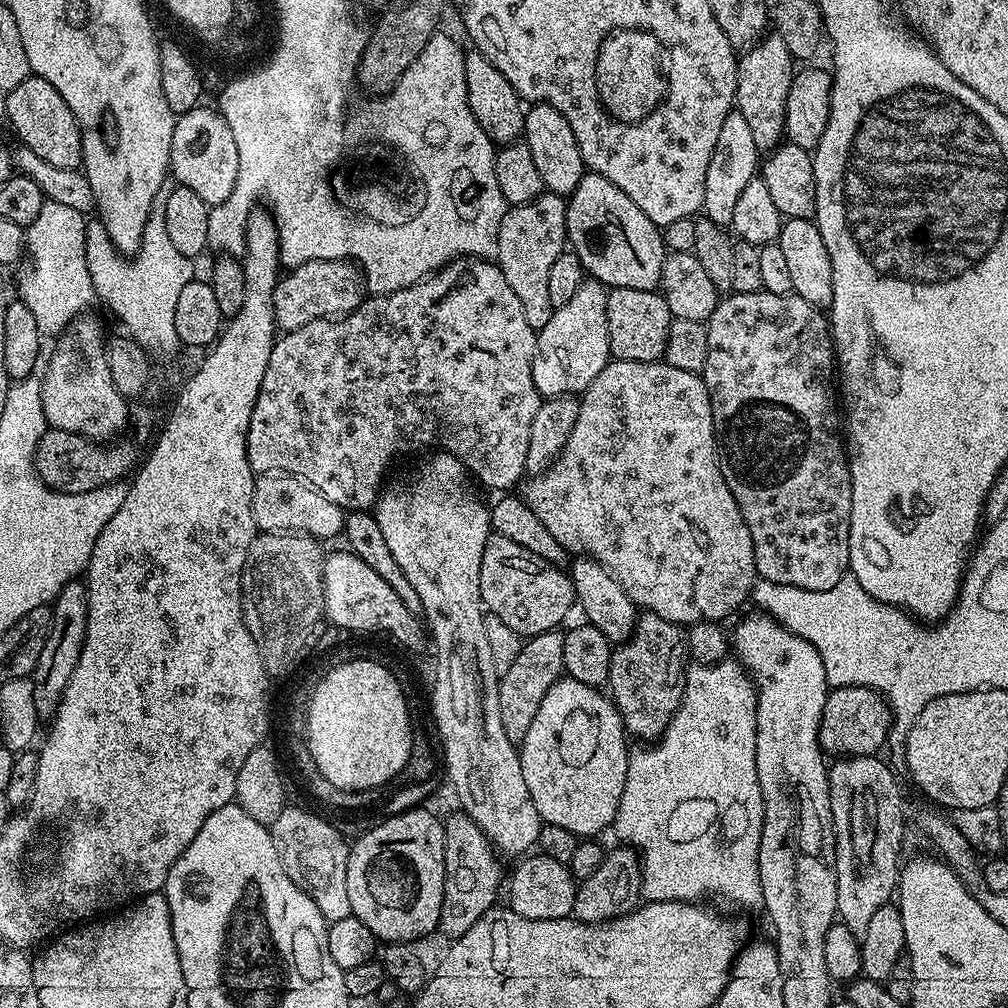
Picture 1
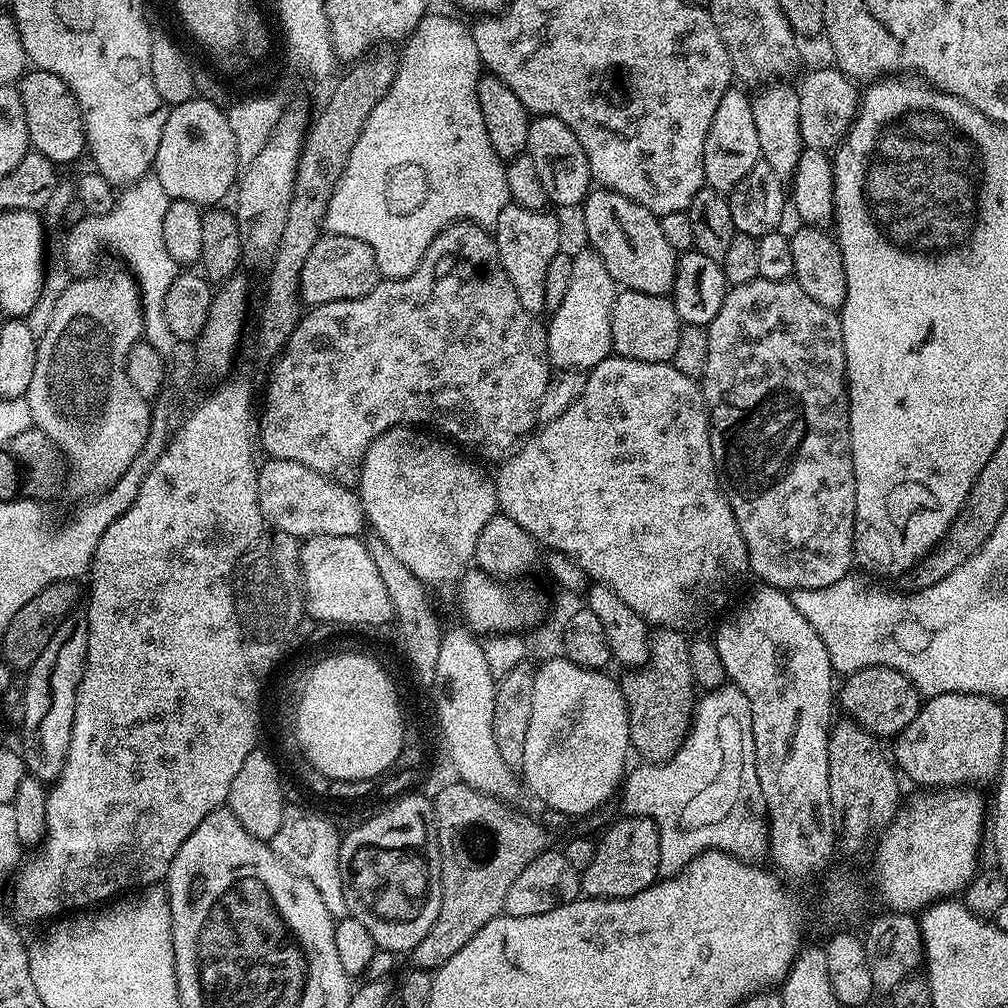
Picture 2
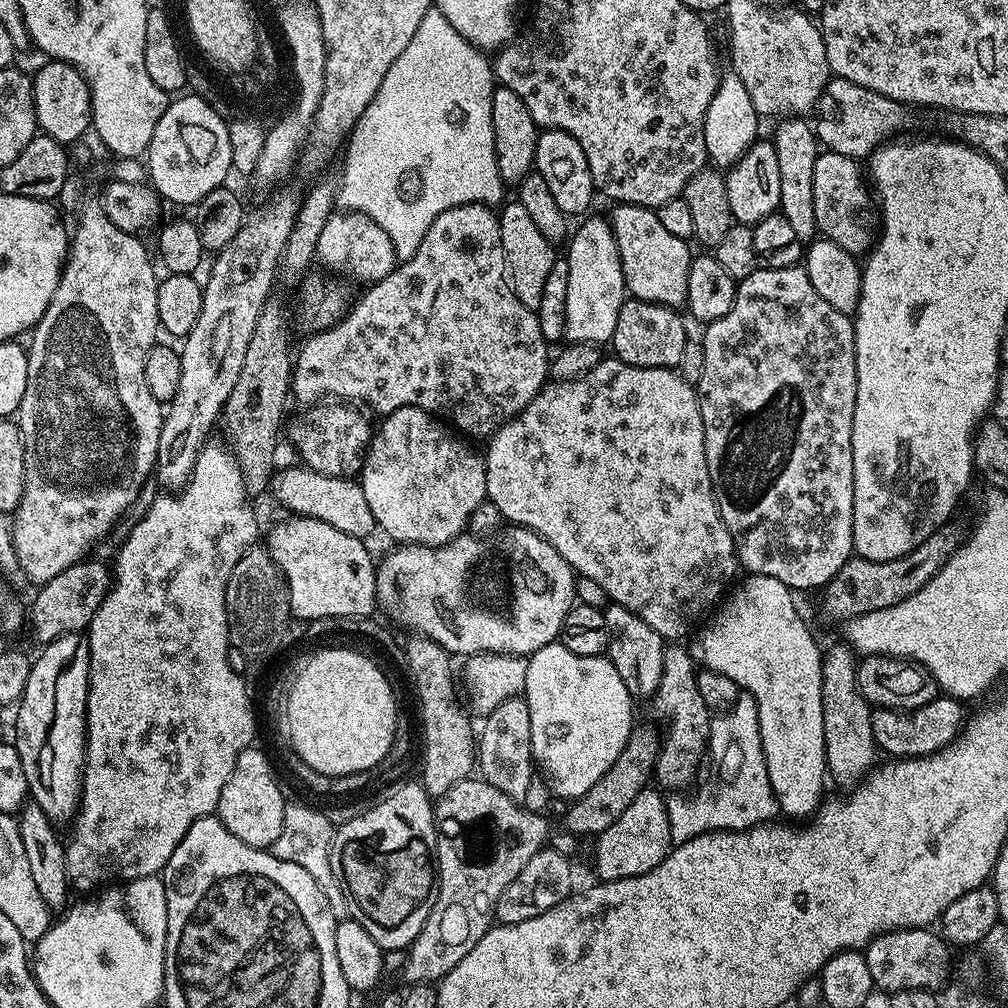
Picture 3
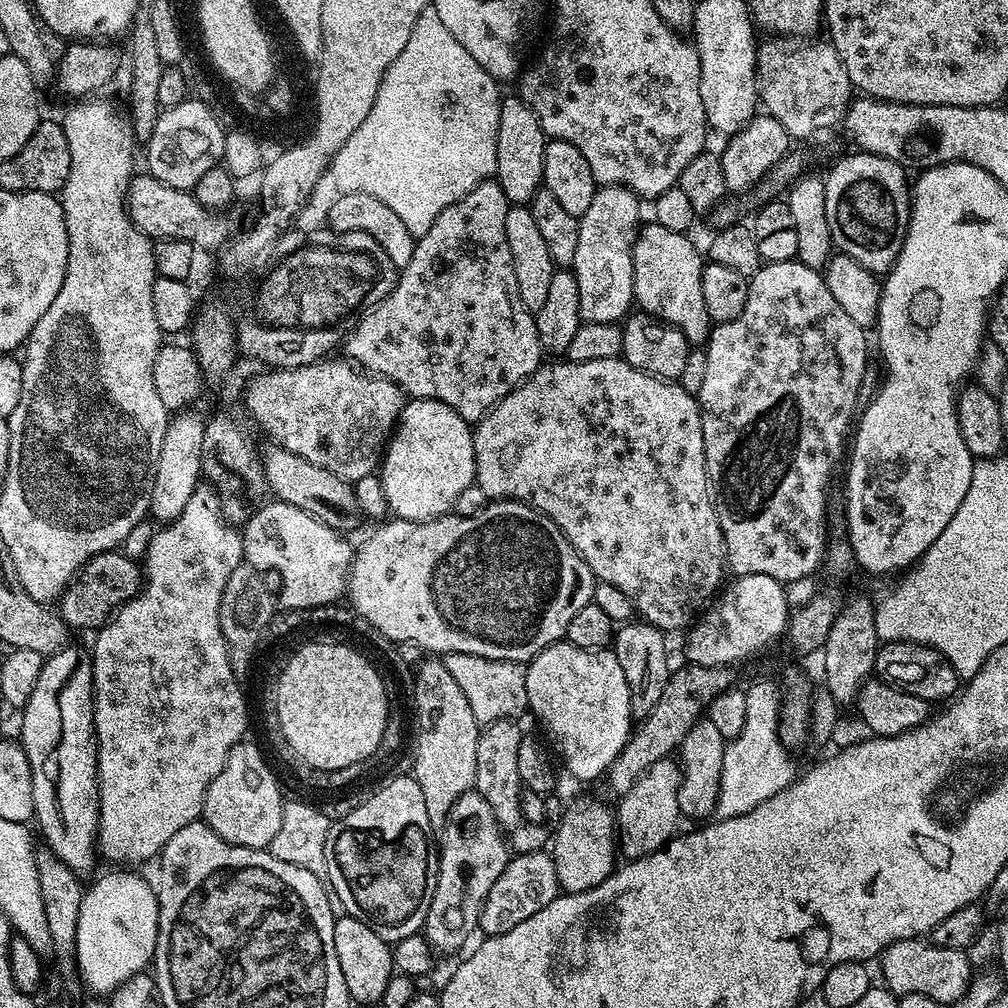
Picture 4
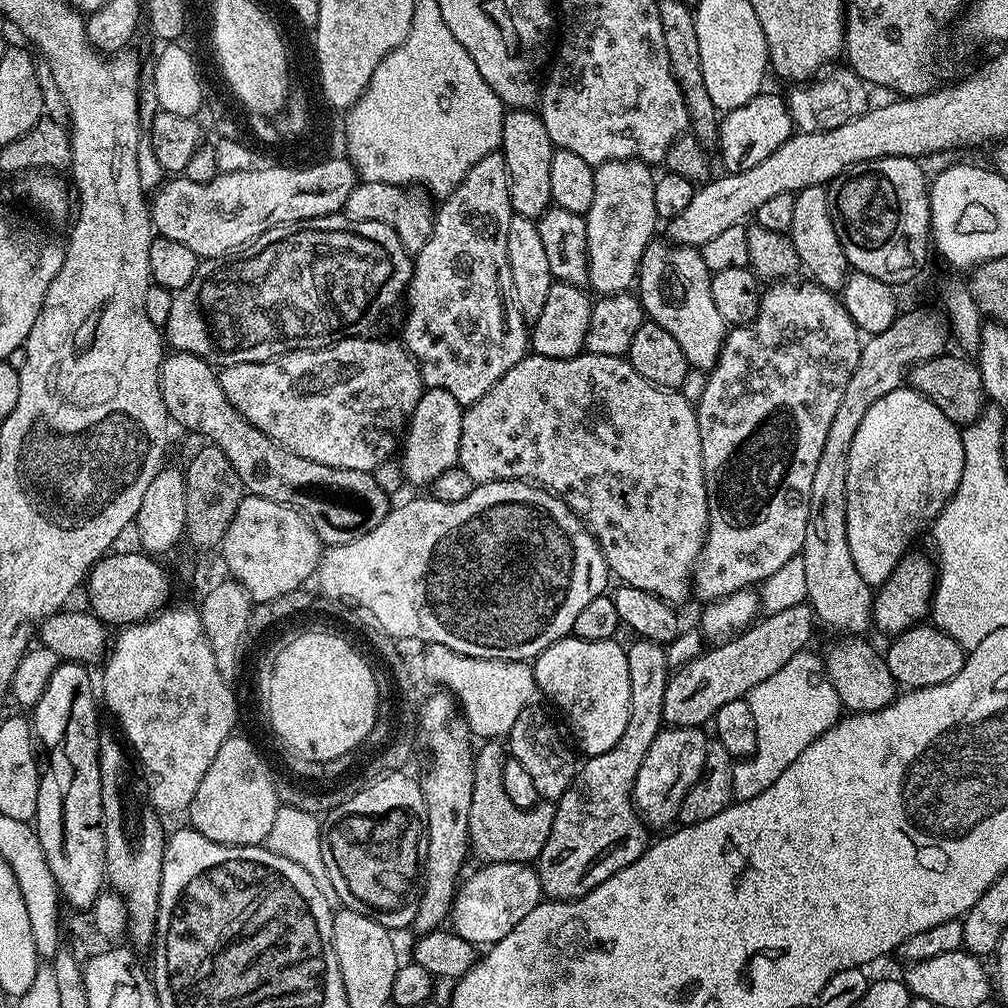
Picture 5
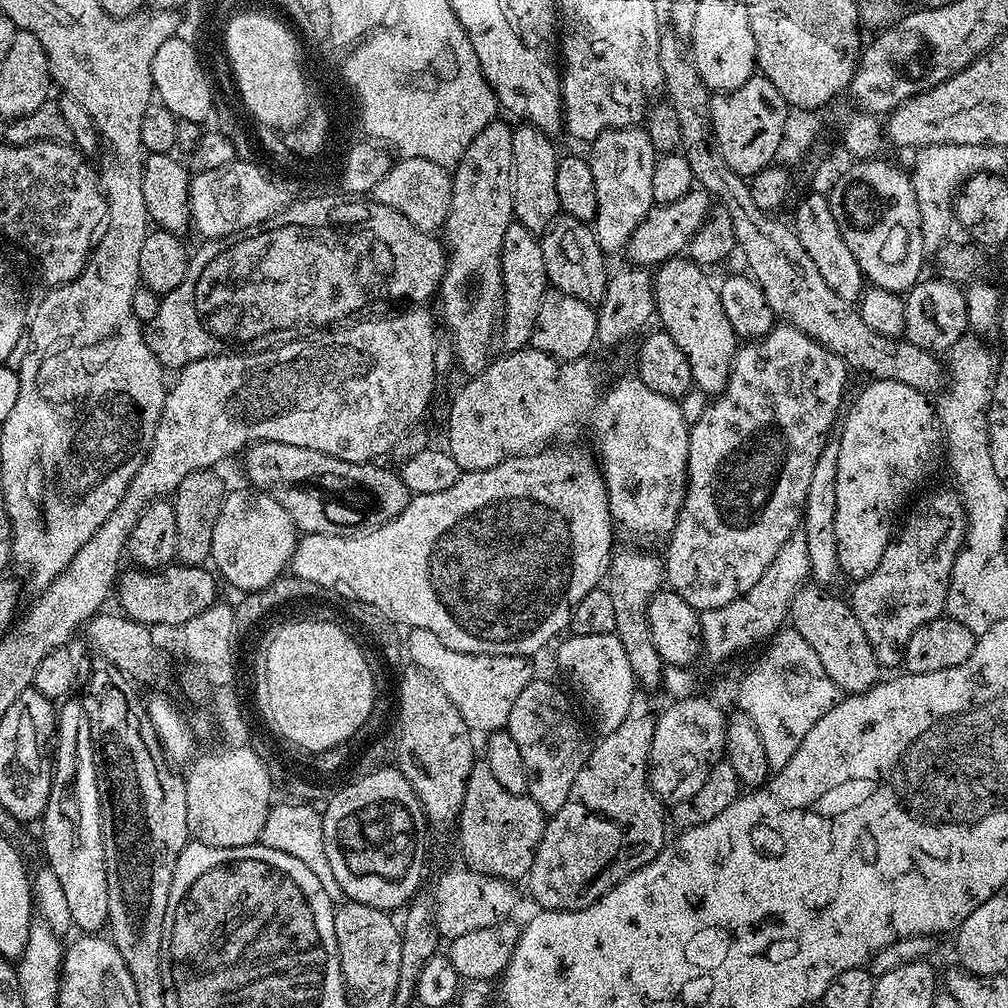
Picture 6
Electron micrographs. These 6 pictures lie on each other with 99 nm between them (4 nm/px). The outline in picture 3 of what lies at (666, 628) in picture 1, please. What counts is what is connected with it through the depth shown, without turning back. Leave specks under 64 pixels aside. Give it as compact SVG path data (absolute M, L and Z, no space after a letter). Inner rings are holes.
M668 646L662 658L662 682L650 698L650 705L668 724L668 733L663 733L660 751L654 769L654 780L661 789L684 790L696 776L700 763L706 760L708 752L708 731L712 725L712 716L702 694L698 691L696 673L698 665L687 647ZM658 783L660 784L658 784ZM664 787L664 788L663 788Z

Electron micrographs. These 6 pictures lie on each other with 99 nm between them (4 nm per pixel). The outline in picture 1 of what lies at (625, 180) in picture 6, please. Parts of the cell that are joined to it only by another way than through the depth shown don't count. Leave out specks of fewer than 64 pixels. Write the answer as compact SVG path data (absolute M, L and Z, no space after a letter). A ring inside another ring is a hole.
M585 278L574 298L566 306L553 308L550 322L536 333L532 373L534 386L541 397L583 393L598 378L612 356L610 334L606 326L606 302L609 289L591 278Z

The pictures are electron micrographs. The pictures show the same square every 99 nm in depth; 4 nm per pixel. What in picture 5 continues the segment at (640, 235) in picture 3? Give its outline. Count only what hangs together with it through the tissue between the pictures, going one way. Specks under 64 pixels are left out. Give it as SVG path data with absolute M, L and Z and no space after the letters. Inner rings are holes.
M652 242L644 252L638 277L638 299L645 317L662 326L662 330L682 346L689 368L711 370L722 354L726 335L724 319L718 314L718 306L714 306L714 294L710 294L712 272L706 262L702 262L698 248L663 243Z

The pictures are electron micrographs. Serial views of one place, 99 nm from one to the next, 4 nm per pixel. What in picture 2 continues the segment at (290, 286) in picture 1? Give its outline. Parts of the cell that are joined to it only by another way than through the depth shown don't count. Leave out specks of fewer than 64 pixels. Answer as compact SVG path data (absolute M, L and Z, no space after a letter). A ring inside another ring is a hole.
M324 234L314 250L310 250L310 258L306 258L306 264L302 266L298 296L308 306L339 300L357 300L370 294L377 283L378 271L370 245L358 238Z

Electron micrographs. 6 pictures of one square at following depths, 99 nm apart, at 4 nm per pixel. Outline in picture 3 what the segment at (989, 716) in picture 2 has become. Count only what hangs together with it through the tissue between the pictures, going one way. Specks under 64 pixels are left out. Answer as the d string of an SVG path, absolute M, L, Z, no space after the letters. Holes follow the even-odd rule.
M943 694L937 695L926 706L895 710L876 708L872 714L876 747L881 753L889 752L892 758L929 756L951 744L960 735L965 723L965 705L961 701Z

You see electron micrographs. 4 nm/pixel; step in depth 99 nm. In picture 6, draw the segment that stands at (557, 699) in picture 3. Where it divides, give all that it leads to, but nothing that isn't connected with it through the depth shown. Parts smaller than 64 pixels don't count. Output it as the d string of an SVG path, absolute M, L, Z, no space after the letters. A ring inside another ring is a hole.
M615 632L569 635L567 639L559 641L561 644L556 652L557 666L568 675L568 680L576 687L577 694L588 703L588 708L596 719L597 733L618 730L619 724L630 710L630 698L634 698L638 690L634 670L630 670L630 661L626 659L626 650L622 650L622 642Z

